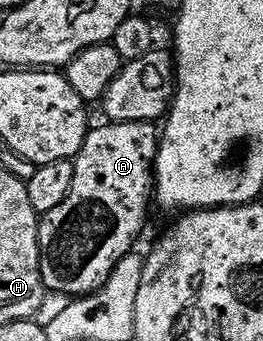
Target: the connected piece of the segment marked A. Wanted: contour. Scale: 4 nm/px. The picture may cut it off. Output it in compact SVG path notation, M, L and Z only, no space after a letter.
M146 119L129 123L104 121L101 127L93 126L89 130L80 151L72 159L74 181L70 193L66 193L54 209L43 212L36 224L40 272L48 291L57 291L69 297L89 295L103 286L115 263L133 250L132 242L139 237L148 219L148 199L150 203L154 195L157 146L157 124Z

